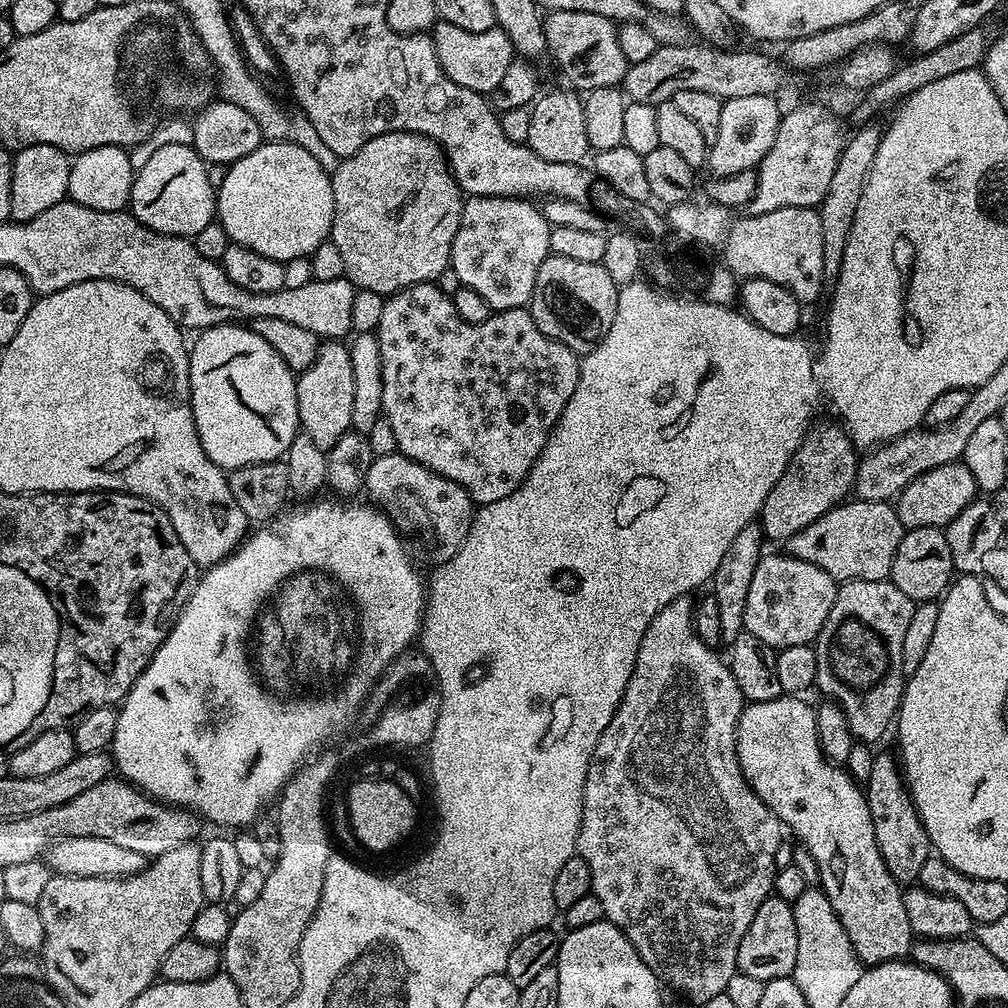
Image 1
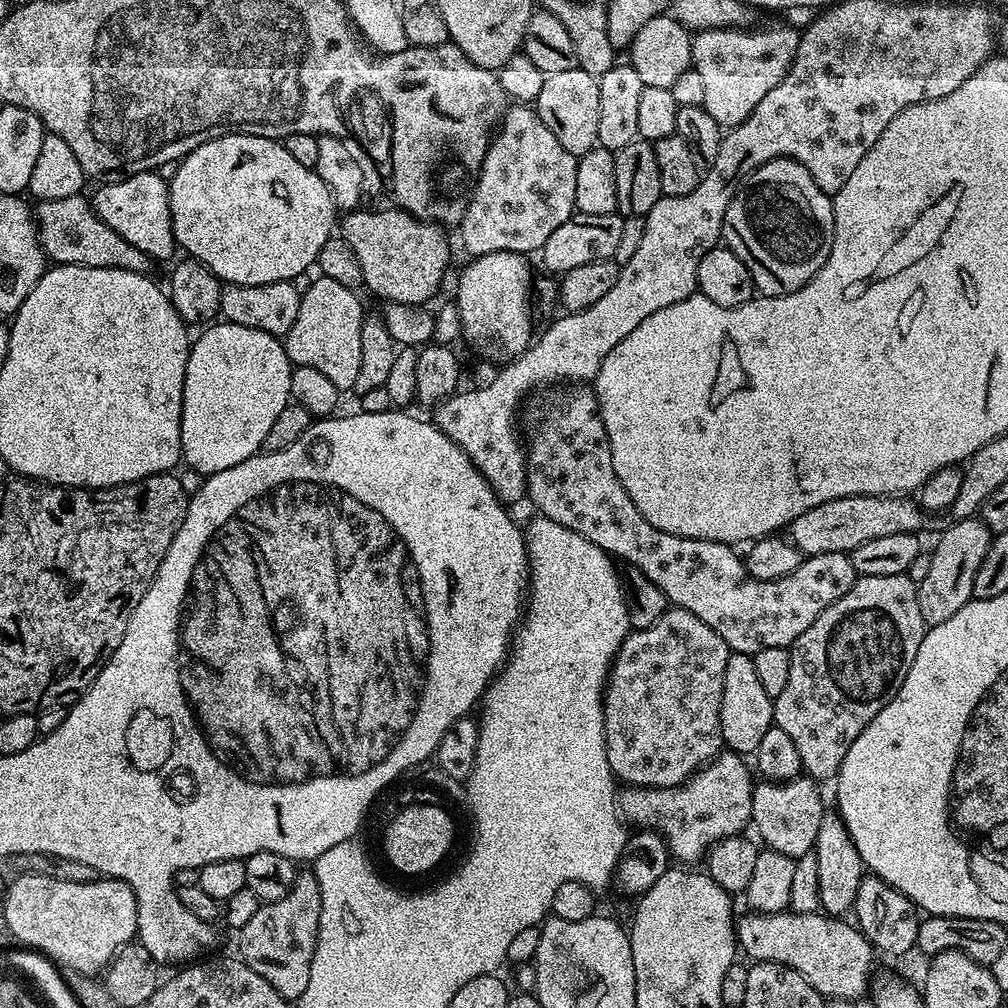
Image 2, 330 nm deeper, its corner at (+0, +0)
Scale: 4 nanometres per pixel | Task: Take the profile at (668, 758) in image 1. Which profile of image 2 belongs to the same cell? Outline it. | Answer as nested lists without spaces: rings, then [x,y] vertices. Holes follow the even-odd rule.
[[[724,750],[684,784],[673,788],[625,787],[618,796],[623,819],[629,825],[637,824],[637,829],[659,832],[668,843],[669,853],[675,859],[677,856],[681,865],[695,865],[695,860],[707,857],[713,844],[741,835],[752,823],[754,772],[744,760],[741,753]]]

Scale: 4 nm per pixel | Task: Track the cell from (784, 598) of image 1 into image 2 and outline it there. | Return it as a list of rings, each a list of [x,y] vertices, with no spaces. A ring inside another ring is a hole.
[[[572,386],[567,390],[569,392],[558,393],[549,402],[549,412],[537,422],[532,441],[527,441],[527,499],[532,500],[539,515],[558,522],[558,526],[566,526],[566,530],[574,530],[574,534],[582,534],[582,538],[594,542],[594,546],[611,554],[617,561],[625,560],[625,565],[642,570],[642,574],[666,594],[669,605],[690,610],[694,618],[702,618],[702,622],[721,636],[732,652],[754,654],[758,650],[770,650],[770,646],[791,649],[796,640],[814,626],[818,614],[822,614],[826,606],[834,606],[834,602],[854,586],[858,573],[847,552],[810,556],[801,559],[798,570],[786,574],[786,578],[759,580],[745,573],[741,553],[733,545],[682,538],[678,534],[666,534],[666,530],[658,530],[658,526],[650,526],[650,522],[642,518],[642,510],[630,502],[630,494],[626,494],[614,470],[610,438],[600,417],[600,403],[595,391],[588,386]]]

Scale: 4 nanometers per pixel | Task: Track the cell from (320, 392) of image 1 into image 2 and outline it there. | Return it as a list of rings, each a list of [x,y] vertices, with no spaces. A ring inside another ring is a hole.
[[[317,275],[312,285],[301,295],[298,318],[284,337],[282,343],[288,361],[294,366],[314,366],[334,386],[341,390],[355,389],[358,382],[358,369],[362,359],[362,322],[366,309],[360,305],[357,293],[334,282],[334,278]]]

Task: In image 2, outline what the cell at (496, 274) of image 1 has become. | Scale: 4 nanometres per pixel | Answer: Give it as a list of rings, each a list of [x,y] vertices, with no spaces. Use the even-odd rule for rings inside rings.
[[[495,252],[494,254],[482,254],[481,256],[469,259],[468,265],[460,272],[460,277],[456,280],[456,296],[454,303],[460,315],[462,340],[469,344],[478,355],[484,360],[489,360],[495,366],[509,364],[511,360],[516,360],[528,348],[534,339],[532,332],[532,294],[534,295],[534,277],[532,278],[532,268],[528,265],[529,257],[518,252]]]

